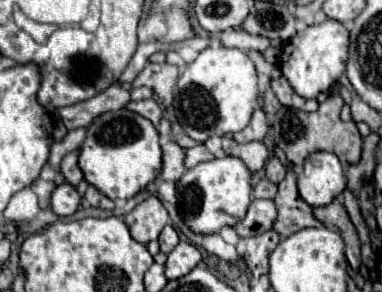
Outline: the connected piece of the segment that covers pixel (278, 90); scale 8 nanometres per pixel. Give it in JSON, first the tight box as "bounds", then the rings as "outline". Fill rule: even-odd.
{"bounds":[270,76,318,112],"outline":[[[284,76],[280,78],[272,78],[270,82],[276,98],[280,100],[282,106],[288,106],[288,108],[296,108],[296,110],[304,110],[304,112],[314,112],[318,108],[318,102],[316,100],[306,100],[302,96],[298,96],[292,86],[288,84],[288,80]]]}

